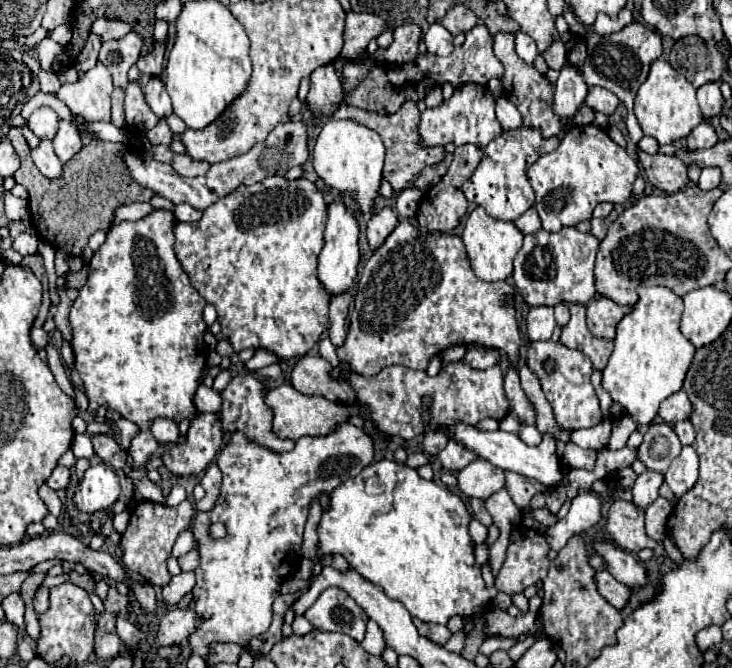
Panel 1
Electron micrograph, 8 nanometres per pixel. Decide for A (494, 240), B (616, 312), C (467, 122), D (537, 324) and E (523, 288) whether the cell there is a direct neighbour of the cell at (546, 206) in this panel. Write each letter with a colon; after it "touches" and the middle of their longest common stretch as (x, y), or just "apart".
A: apart
B: apart
C: apart
D: apart
E: touches (558, 230)

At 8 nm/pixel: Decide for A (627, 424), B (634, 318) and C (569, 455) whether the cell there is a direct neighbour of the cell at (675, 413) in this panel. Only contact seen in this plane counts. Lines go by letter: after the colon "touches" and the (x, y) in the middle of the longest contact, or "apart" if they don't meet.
A: apart
B: touches (666, 398)
C: apart

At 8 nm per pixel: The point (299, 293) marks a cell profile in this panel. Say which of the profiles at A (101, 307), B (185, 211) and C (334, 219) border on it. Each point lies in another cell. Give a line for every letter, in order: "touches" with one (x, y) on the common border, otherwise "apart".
A: touches (183, 267)
B: touches (192, 222)
C: touches (320, 252)

